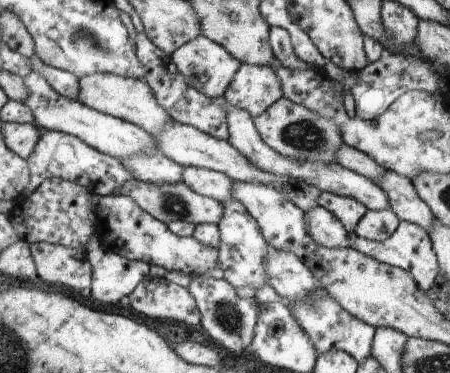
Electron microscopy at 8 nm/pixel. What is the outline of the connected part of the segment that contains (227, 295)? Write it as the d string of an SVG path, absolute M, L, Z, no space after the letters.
M193 276L188 286L196 298L201 313L203 333L215 344L220 344L234 354L249 351L255 336L261 306L253 298L244 299L238 296L236 288L228 280Z

